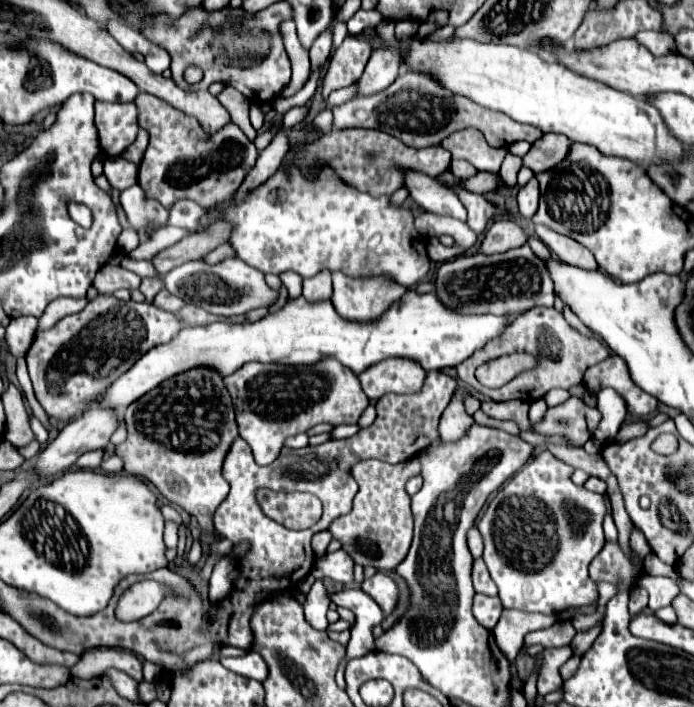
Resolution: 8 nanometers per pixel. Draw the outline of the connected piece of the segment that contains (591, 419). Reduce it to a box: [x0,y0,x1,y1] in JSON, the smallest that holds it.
[533,397,601,447]

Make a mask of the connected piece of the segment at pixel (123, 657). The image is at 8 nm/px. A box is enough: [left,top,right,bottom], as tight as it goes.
[69,649,141,681]

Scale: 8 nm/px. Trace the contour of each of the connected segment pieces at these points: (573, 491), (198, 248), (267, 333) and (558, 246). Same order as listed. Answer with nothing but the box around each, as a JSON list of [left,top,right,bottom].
[[477,451,607,613],[151,223,229,275],[95,291,509,411],[535,225,597,269]]

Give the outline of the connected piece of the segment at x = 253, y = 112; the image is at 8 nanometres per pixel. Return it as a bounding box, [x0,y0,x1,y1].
[250,103,265,131]

